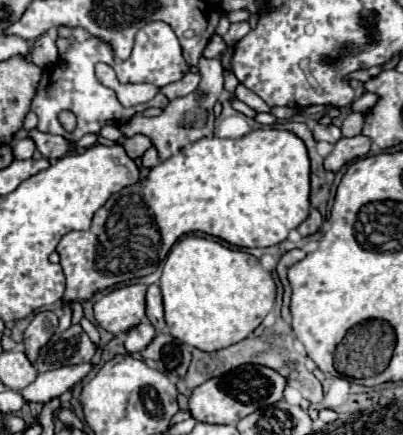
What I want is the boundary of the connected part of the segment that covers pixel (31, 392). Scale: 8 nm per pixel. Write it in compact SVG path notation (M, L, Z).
M71 365L71 367L61 367L55 371L39 373L37 379L21 389L21 397L25 397L27 403L47 403L53 397L63 395L69 391L75 383L79 383L87 373L91 371L91 365Z

